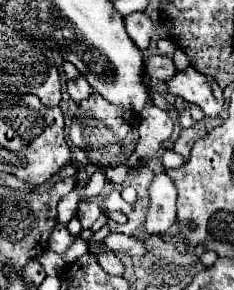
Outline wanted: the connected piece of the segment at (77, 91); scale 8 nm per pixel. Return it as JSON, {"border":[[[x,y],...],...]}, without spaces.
{"border":[[[78,75],[76,79],[70,79],[70,81],[66,83],[66,87],[68,87],[70,97],[72,97],[76,103],[80,103],[80,101],[84,101],[84,99],[88,99],[88,97],[92,95],[90,83],[88,83],[86,77],[82,77],[82,75]]]}

